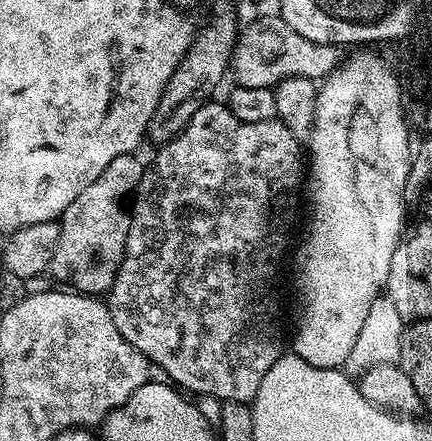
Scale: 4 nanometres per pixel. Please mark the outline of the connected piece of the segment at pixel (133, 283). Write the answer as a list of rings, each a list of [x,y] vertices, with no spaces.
[[[209,100],[205,102],[202,108],[198,108],[198,112],[194,112],[194,116],[189,120],[186,128],[180,134],[169,140],[169,142],[163,143],[157,149],[160,151],[157,152],[152,166],[150,162],[150,165],[144,171],[142,180],[136,185],[136,192],[130,199],[130,228],[128,229],[128,239],[124,245],[124,259],[120,265],[120,271],[116,274],[112,289],[107,295],[106,305],[112,314],[114,328],[118,328],[118,332],[122,334],[122,340],[126,340],[138,352],[142,352],[142,356],[146,356],[149,363],[155,369],[157,366],[165,374],[161,375],[169,383],[175,384],[181,391],[187,392],[189,395],[205,394],[208,398],[217,398],[217,403],[220,404],[225,402],[251,403],[252,399],[256,397],[258,388],[262,388],[262,376],[266,376],[266,372],[270,372],[270,368],[274,368],[274,364],[286,350],[286,346],[284,346],[284,330],[280,327],[280,261],[283,260],[284,253],[288,250],[288,241],[292,238],[292,225],[296,222],[296,209],[300,206],[300,190],[302,194],[302,162],[300,166],[300,150],[302,154],[302,146],[298,138],[292,134],[290,128],[280,122],[278,117],[271,118],[270,120],[262,120],[261,122],[243,122],[242,120],[238,120],[238,116],[234,116],[234,112],[228,110],[227,105],[223,101],[216,101]]]

